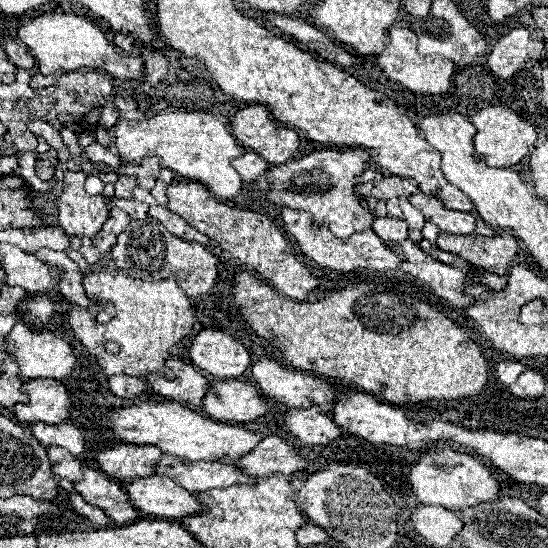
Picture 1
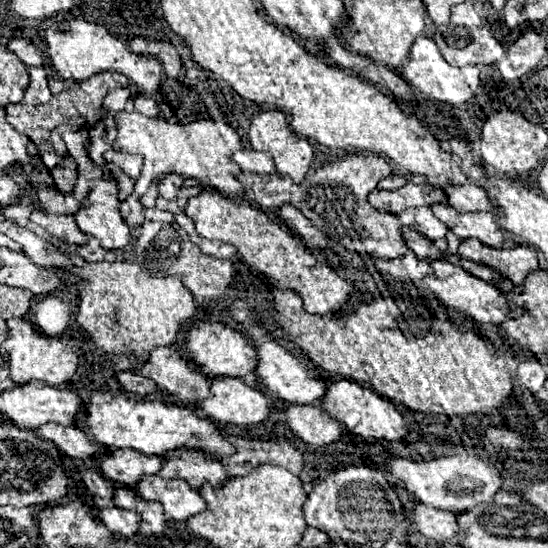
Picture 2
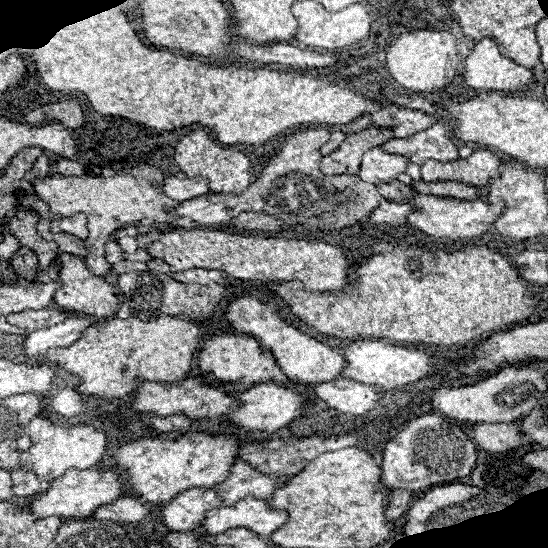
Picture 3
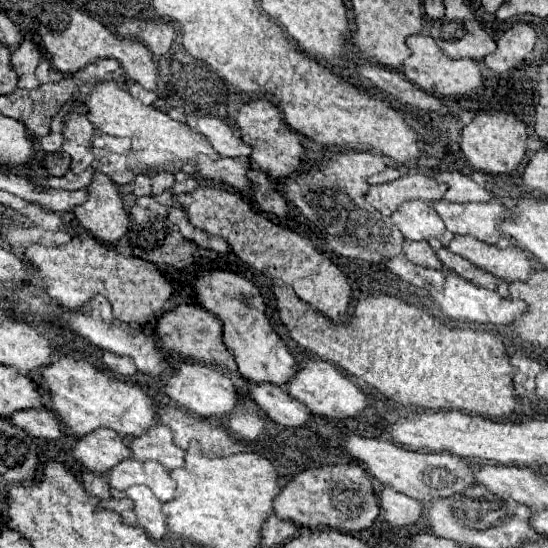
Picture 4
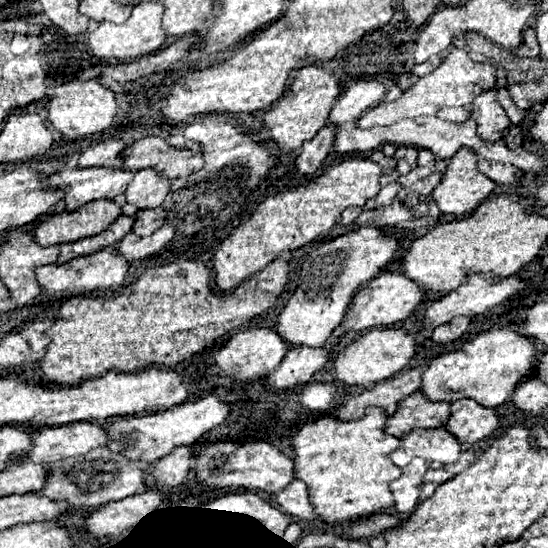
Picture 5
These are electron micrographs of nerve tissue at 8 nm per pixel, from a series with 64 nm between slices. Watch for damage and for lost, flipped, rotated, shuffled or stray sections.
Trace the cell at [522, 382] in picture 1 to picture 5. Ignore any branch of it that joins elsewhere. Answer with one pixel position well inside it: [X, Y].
[14, 348]

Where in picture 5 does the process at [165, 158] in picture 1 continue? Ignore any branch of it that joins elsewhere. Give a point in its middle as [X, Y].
[458, 81]

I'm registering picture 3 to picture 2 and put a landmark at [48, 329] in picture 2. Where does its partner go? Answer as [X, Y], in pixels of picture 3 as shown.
[70, 417]

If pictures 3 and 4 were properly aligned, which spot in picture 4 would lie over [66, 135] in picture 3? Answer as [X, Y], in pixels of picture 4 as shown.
[146, 62]

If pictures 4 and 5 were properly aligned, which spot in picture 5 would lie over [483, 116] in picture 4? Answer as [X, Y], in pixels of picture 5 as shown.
[92, 79]

